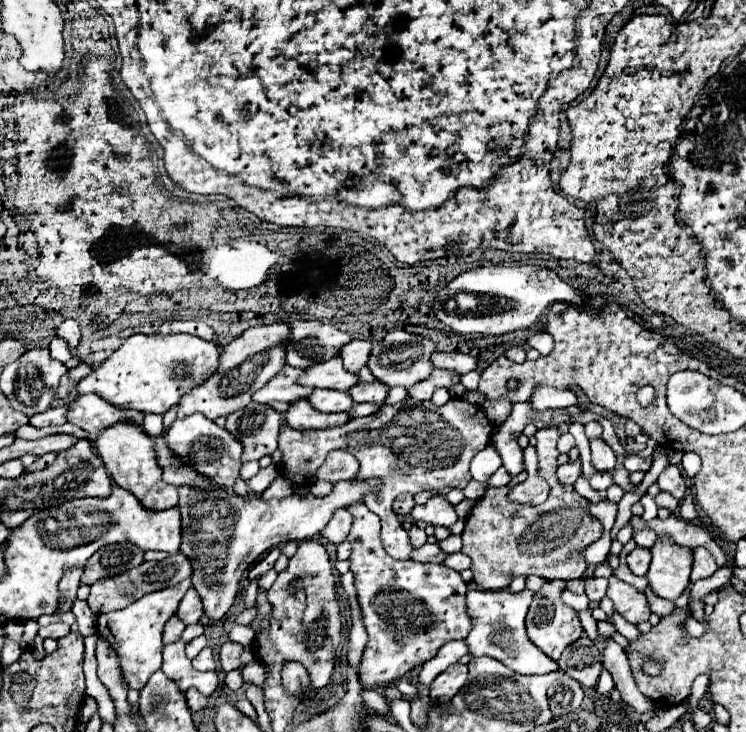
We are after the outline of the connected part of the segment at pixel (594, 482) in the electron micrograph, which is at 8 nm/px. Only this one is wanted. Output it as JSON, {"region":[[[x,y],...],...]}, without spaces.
{"region":[[[594,473],[588,481],[590,481],[590,487],[596,491],[606,491],[614,483],[610,473]]]}

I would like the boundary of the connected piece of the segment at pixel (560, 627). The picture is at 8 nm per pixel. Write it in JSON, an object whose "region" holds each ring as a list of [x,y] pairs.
{"region":[[[548,581],[534,597],[530,611],[526,615],[526,631],[528,631],[528,639],[534,641],[534,645],[538,649],[542,649],[552,661],[558,661],[562,651],[574,643],[578,637],[582,637],[584,629],[580,625],[580,619],[576,615],[576,611],[568,605],[564,605],[560,601],[560,591],[564,589],[564,581]]]}

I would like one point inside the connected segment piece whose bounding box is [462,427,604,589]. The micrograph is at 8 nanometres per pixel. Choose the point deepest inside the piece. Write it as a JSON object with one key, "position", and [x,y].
{"position":[504,540]}

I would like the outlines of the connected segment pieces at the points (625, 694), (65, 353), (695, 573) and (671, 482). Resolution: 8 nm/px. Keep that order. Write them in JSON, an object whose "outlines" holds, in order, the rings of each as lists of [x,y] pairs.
{"outlines":[[[[612,639],[606,641],[604,651],[602,651],[602,661],[604,661],[604,667],[610,671],[614,685],[620,691],[622,701],[626,705],[634,707],[638,713],[644,713],[644,711],[654,707],[654,703],[638,691],[636,681],[634,681],[632,671],[630,671],[630,665],[628,665],[628,657],[616,641],[612,641]]],[[[57,336],[52,339],[49,349],[52,358],[62,363],[65,363],[72,357],[72,353],[68,347],[68,344]]],[[[704,547],[694,549],[694,565],[692,565],[692,583],[704,577],[710,577],[718,569],[716,561]]],[[[668,465],[662,475],[658,477],[658,487],[670,495],[674,495],[678,501],[686,495],[686,481],[676,465]]]]}

